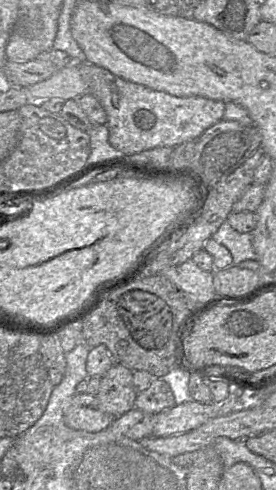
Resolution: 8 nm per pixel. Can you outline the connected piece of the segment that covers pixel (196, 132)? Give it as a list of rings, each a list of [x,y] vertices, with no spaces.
[[[84,62],[78,64],[80,74],[87,85],[87,91],[93,94],[107,115],[106,126],[109,131],[109,143],[124,155],[132,155],[156,147],[175,147],[182,143],[198,139],[208,128],[224,120],[225,102],[201,96],[177,97],[150,89],[141,84],[124,80],[108,70]]]

